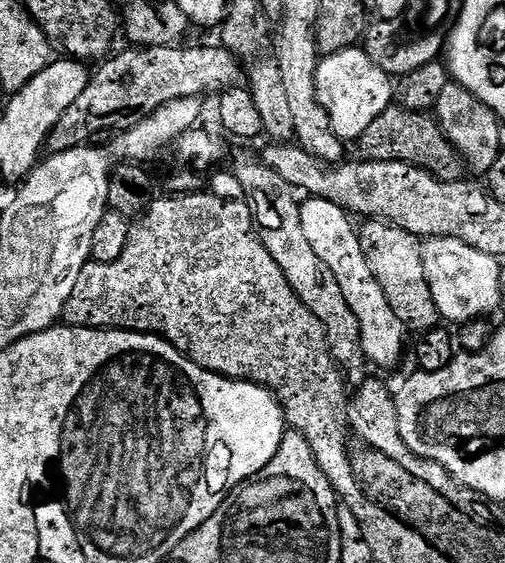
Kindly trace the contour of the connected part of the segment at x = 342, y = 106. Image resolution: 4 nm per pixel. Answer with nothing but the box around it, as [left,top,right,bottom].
[315,47,393,143]

